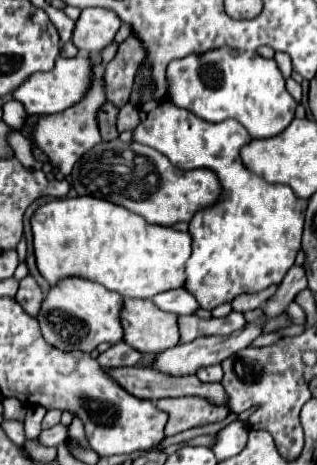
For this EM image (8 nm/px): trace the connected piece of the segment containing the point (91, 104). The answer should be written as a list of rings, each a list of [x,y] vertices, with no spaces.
[[[93,57],[93,63],[95,63],[95,85],[93,89],[89,91],[89,95],[85,95],[85,99],[77,105],[77,107],[71,107],[69,111],[63,111],[63,113],[57,113],[57,115],[45,115],[39,119],[37,123],[37,129],[33,129],[33,139],[37,143],[37,147],[49,155],[49,159],[59,167],[59,171],[63,175],[69,175],[75,167],[75,163],[87,153],[91,151],[97,143],[101,143],[101,135],[99,135],[99,129],[97,129],[97,121],[95,121],[95,115],[97,115],[97,107],[101,107],[101,103],[105,101],[105,93],[103,93],[103,65],[101,65],[101,57]]]

